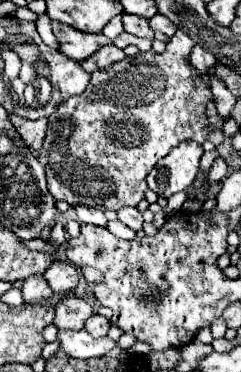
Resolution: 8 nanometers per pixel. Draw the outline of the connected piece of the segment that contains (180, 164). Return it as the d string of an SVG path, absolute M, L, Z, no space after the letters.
M182 142L172 148L148 174L148 186L158 196L172 196L190 188L200 172L200 158L204 150L198 142Z

